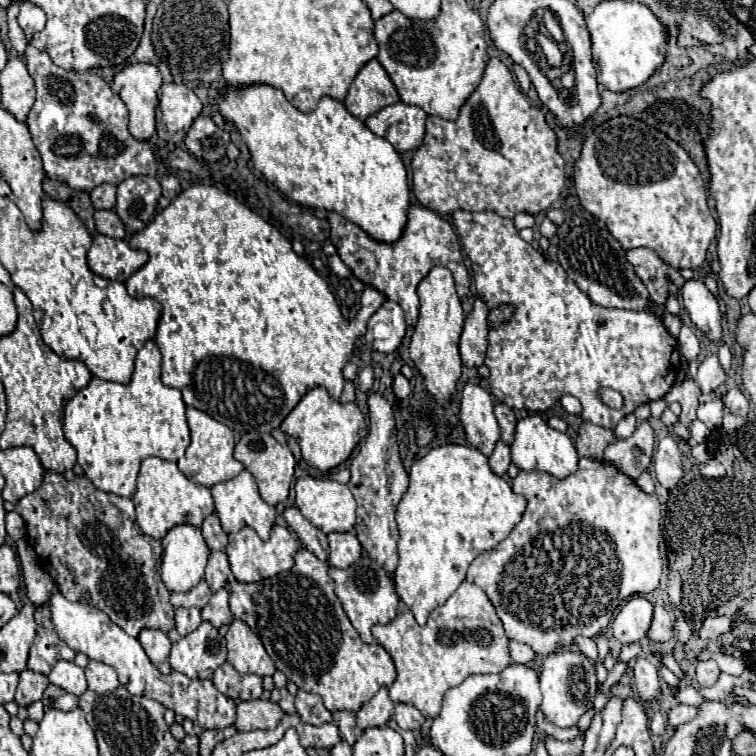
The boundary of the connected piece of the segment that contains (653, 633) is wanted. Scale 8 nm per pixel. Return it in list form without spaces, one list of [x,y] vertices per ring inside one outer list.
[[[660,605],[654,607],[654,619],[648,629],[648,639],[652,641],[670,641],[672,639],[672,619],[668,611]]]

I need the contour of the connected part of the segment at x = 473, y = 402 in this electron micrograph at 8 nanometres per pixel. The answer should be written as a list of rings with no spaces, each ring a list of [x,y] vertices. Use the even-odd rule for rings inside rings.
[[[468,383],[460,399],[460,421],[466,431],[466,439],[486,457],[492,455],[494,445],[500,439],[498,421],[494,417],[494,403],[488,391],[480,385]]]

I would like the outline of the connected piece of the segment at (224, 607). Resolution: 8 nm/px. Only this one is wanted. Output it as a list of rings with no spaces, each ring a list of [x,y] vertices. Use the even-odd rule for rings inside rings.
[[[222,589],[222,591],[216,591],[210,599],[210,603],[202,609],[202,619],[212,623],[216,629],[222,627],[222,625],[230,625],[232,623],[232,613],[230,613],[230,607],[228,607],[228,591]]]

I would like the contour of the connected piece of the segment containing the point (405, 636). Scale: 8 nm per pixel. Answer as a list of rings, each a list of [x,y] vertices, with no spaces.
[[[460,583],[450,599],[436,607],[426,627],[420,627],[410,611],[398,613],[388,625],[372,627],[374,639],[390,653],[398,677],[390,687],[394,703],[414,705],[426,719],[440,713],[442,697],[472,673],[498,673],[510,663],[508,637],[488,595],[474,583]]]

